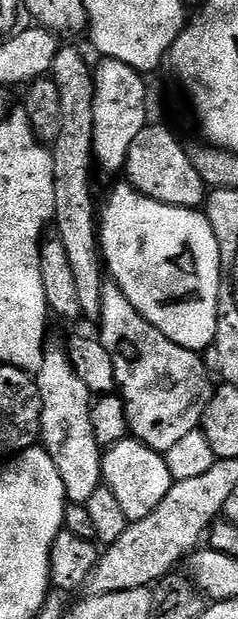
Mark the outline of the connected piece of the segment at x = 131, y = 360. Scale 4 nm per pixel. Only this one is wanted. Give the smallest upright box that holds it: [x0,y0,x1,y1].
[100,281,216,453]

